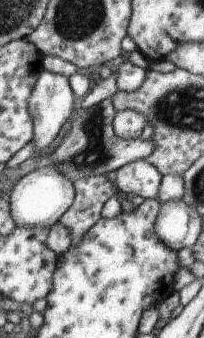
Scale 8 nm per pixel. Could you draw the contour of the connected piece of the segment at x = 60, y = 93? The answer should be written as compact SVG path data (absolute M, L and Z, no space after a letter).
M42 69L28 99L28 110L33 122L33 139L36 152L46 149L60 133L70 115L76 110L69 78L48 69Z

